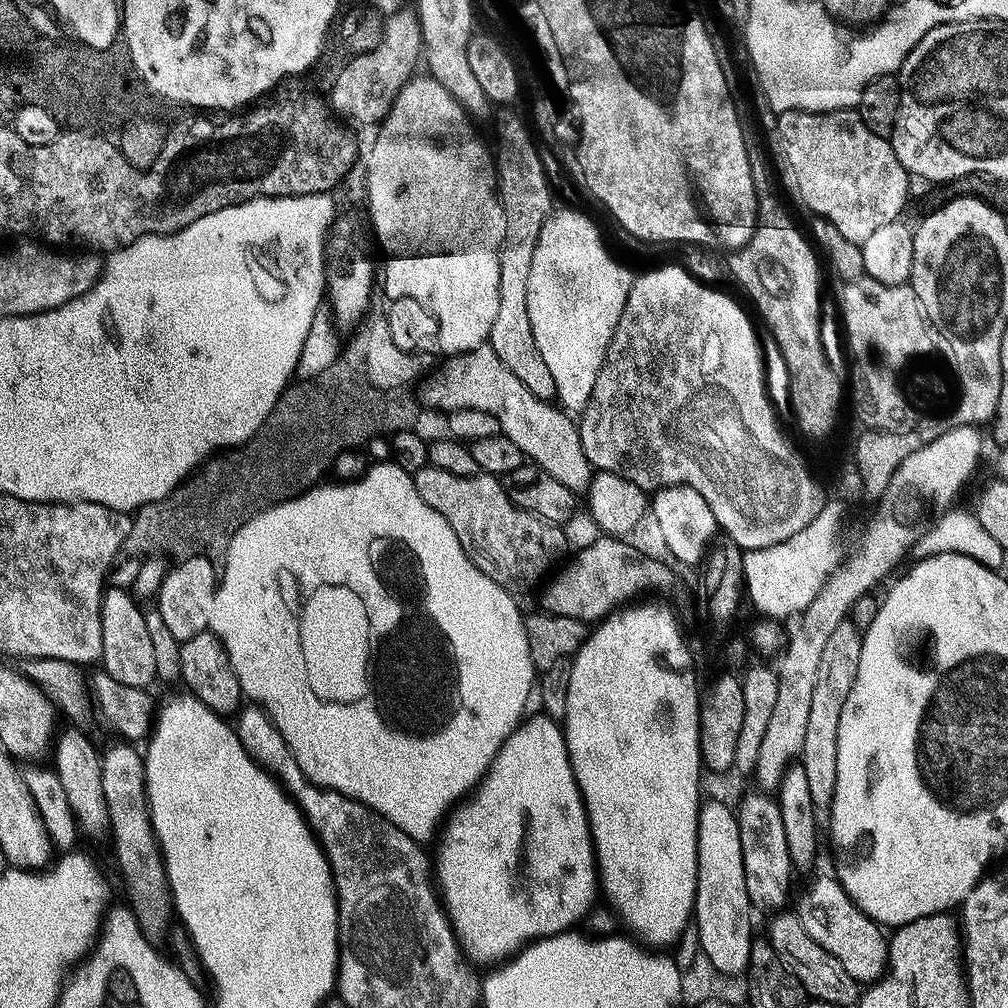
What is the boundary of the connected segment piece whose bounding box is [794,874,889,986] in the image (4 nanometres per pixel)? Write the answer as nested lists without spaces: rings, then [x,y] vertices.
[[[835,875],[814,877],[801,890],[794,915],[802,922],[806,934],[810,934],[810,938],[814,938],[822,950],[830,950],[830,954],[842,962],[842,970],[846,970],[850,978],[868,986],[884,975],[888,967],[889,937],[881,925],[860,911],[860,907],[844,893],[844,887]]]

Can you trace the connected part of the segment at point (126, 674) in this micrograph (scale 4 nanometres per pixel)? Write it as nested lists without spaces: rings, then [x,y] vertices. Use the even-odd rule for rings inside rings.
[[[124,587],[105,589],[100,602],[102,618],[102,658],[108,660],[108,671],[114,682],[124,686],[134,686],[138,690],[149,687],[156,677],[154,670],[154,646],[146,627],[145,611],[136,598]],[[140,607],[140,608],[139,608]]]

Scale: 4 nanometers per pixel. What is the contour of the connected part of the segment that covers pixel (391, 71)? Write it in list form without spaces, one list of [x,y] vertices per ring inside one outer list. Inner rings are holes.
[[[405,6],[384,20],[382,38],[374,50],[349,59],[348,65],[336,76],[332,84],[330,107],[345,125],[379,125],[394,106],[394,98],[412,79],[417,71],[416,63],[422,60],[420,17],[411,7]]]

